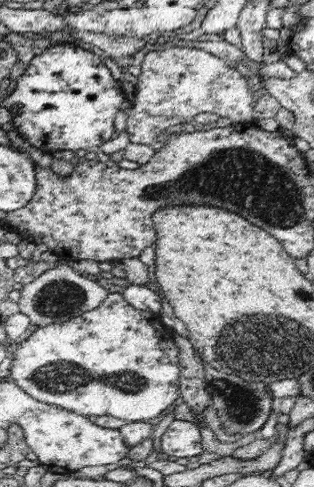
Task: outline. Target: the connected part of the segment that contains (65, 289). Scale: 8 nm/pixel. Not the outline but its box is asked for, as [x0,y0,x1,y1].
[17,261,108,327]

